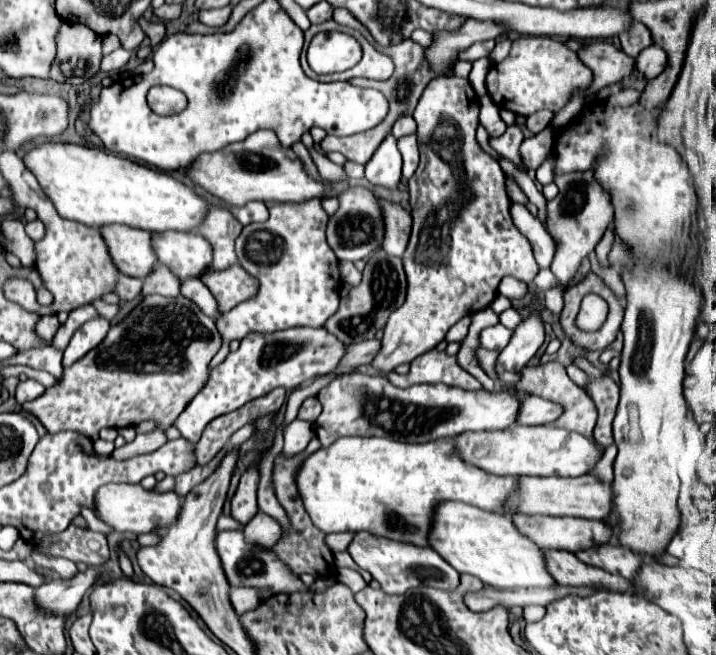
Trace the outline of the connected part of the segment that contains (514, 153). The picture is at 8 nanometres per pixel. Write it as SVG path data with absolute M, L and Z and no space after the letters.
M517 124L509 126L503 136L499 136L499 138L489 138L489 144L491 144L491 148L493 148L495 152L499 152L501 156L509 158L509 160L515 162L517 166L527 168L525 162L523 162L523 158L521 158L521 154L519 154L521 142L523 142L523 134L521 134L521 130L519 130Z

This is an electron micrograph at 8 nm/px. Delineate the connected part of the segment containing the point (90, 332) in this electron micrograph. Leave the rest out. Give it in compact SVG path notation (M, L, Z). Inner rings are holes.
M99 316L99 320L89 320L87 324L83 324L83 328L79 328L73 334L69 346L63 352L63 368L69 368L77 360L81 360L89 350L99 346L107 336L107 332L109 332L109 320L105 320L103 316Z

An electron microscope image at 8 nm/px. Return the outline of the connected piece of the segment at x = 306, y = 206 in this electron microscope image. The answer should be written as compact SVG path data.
M311 200L303 204L269 204L269 220L259 224L249 224L237 238L235 252L239 264L259 280L259 292L255 298L235 306L223 320L217 320L217 328L223 336L220 350L210 362L210 370L220 364L229 353L231 340L241 340L249 332L277 332L295 326L311 326L321 328L337 310L339 310L339 288L341 288L341 274L339 274L339 260L329 248L325 240L325 226L327 226L327 212L321 206L321 200Z

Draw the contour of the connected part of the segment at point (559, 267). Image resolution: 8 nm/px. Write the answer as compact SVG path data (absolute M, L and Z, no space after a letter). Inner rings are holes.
M573 172L567 176L559 176L555 180L559 186L559 194L547 202L547 232L557 242L557 252L551 264L551 272L557 278L557 286L543 292L545 306L551 312L563 310L563 292L569 284L569 280L577 274L581 262L595 250L599 240L603 238L609 222L611 222L611 202L607 196L603 196L603 190L599 184L595 184L595 178L589 172Z

